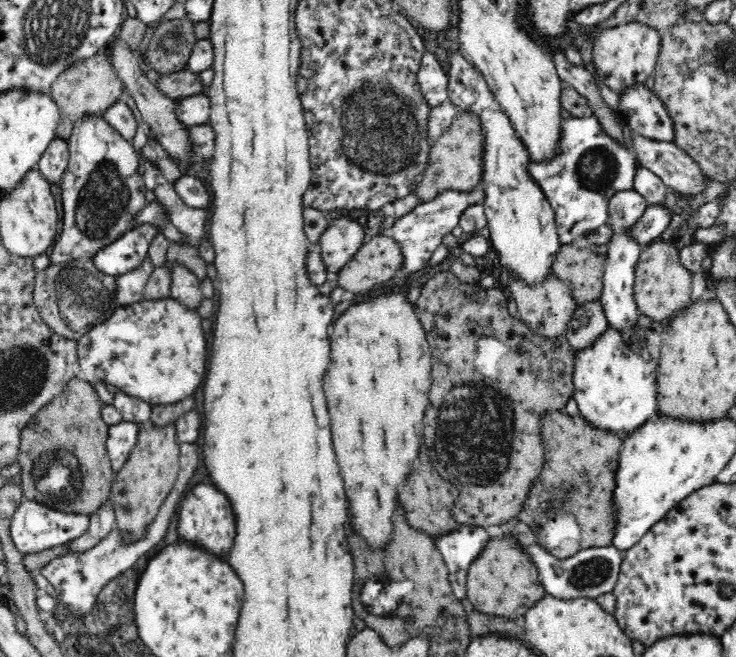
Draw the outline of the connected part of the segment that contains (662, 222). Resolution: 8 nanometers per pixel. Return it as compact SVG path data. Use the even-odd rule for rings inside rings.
M649 204L640 222L630 230L630 233L645 246L656 238L660 238L664 230L668 230L671 219L674 217L666 204Z

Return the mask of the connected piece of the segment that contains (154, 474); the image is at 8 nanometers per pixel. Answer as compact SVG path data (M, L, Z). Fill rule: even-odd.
M168 423L166 426L153 424L150 428L139 430L136 445L118 474L118 481L111 488L110 496L118 528L127 542L142 538L145 528L155 519L160 505L172 490L180 471L180 443L177 440L175 423Z

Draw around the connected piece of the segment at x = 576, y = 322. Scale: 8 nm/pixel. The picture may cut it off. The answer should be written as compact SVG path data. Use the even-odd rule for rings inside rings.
M593 300L574 309L563 335L577 351L594 342L594 339L598 338L608 325L608 317L604 313L602 301Z

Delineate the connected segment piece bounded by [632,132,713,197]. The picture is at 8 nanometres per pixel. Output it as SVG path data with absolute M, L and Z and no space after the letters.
M632 132L632 141L634 141L637 162L657 174L668 189L692 197L708 190L708 184L713 181L712 178L708 177L704 169L700 168L700 165L681 148L678 148L674 142L648 140L635 132Z

